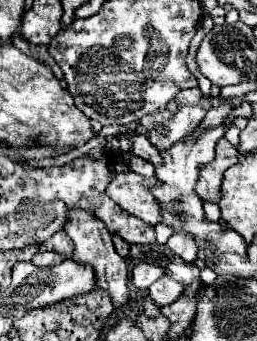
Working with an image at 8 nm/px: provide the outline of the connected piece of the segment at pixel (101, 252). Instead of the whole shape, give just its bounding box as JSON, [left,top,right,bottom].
[65,208,129,308]

